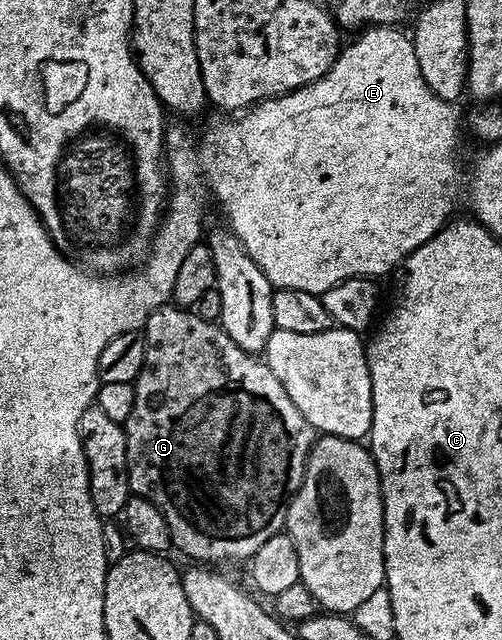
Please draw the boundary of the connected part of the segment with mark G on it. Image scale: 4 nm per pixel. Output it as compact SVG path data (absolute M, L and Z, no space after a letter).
M161 306L147 316L145 325L145 362L141 374L136 378L135 397L133 398L133 414L129 414L127 429L127 477L134 495L145 498L165 514L165 522L169 526L172 545L180 548L195 562L211 562L207 560L243 560L251 557L269 542L269 538L280 535L287 523L287 505L291 503L295 491L303 484L303 471L307 465L307 454L313 443L313 429L305 422L301 410L293 406L293 398L285 394L285 386L277 382L277 374L269 370L269 366L258 355L241 350L229 334L218 323L201 318L198 311L178 306Z

